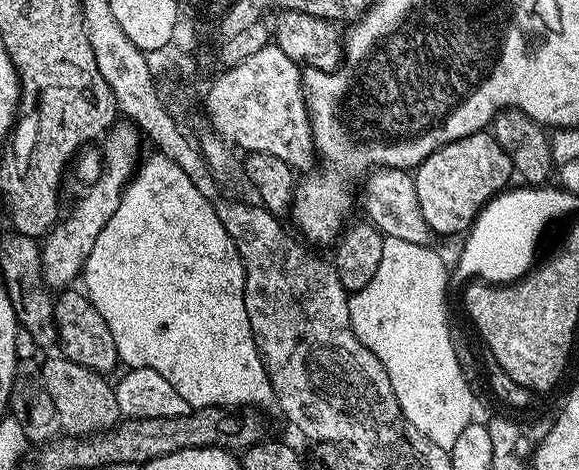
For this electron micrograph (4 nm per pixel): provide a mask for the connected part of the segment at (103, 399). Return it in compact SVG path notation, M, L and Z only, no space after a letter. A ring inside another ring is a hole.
M62 357L42 360L41 366L45 389L49 389L53 405L57 405L59 426L68 436L96 435L99 431L108 431L120 422L115 388L109 382L108 376L98 375L93 369L77 365L77 361L69 361Z

